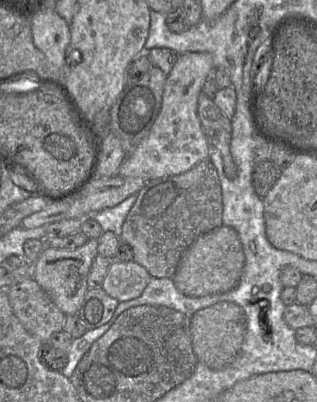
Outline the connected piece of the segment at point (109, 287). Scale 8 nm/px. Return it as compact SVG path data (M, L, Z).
M111 261L101 289L119 302L139 297L151 279L144 267L135 261Z

